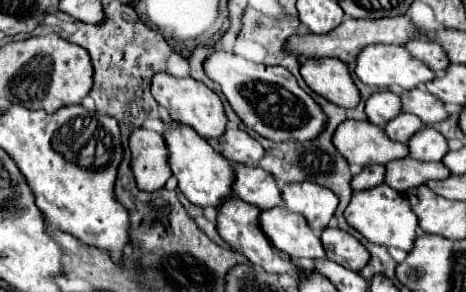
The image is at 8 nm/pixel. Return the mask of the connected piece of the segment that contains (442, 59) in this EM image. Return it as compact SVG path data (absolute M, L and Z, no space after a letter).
M414 38L414 40L408 40L404 44L404 48L414 58L418 58L420 62L424 62L436 74L442 74L446 70L446 66L448 66L448 58L444 56L444 50L436 42L428 42L428 40L422 40L422 38Z

